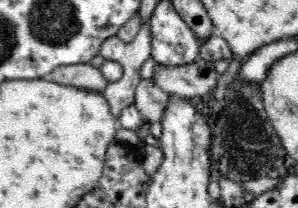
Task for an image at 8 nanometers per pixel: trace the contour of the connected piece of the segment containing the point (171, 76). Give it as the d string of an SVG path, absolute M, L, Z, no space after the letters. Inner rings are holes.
M198 58L180 66L164 66L158 63L156 74L152 74L150 80L172 97L190 98L200 95L209 99L218 76L212 62Z

